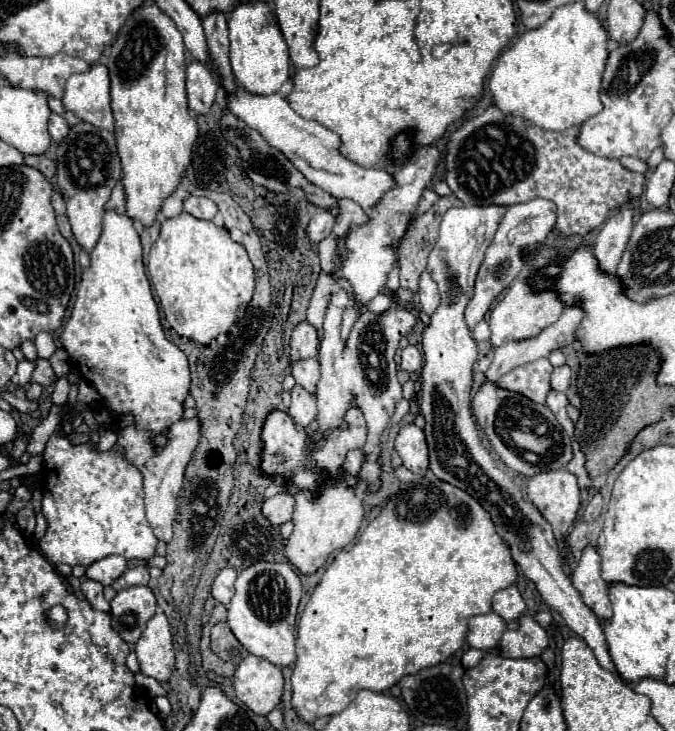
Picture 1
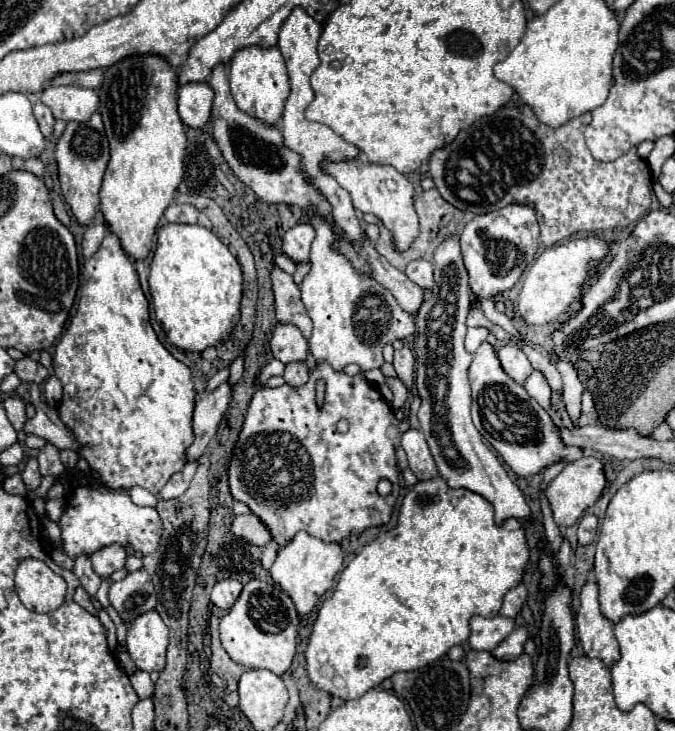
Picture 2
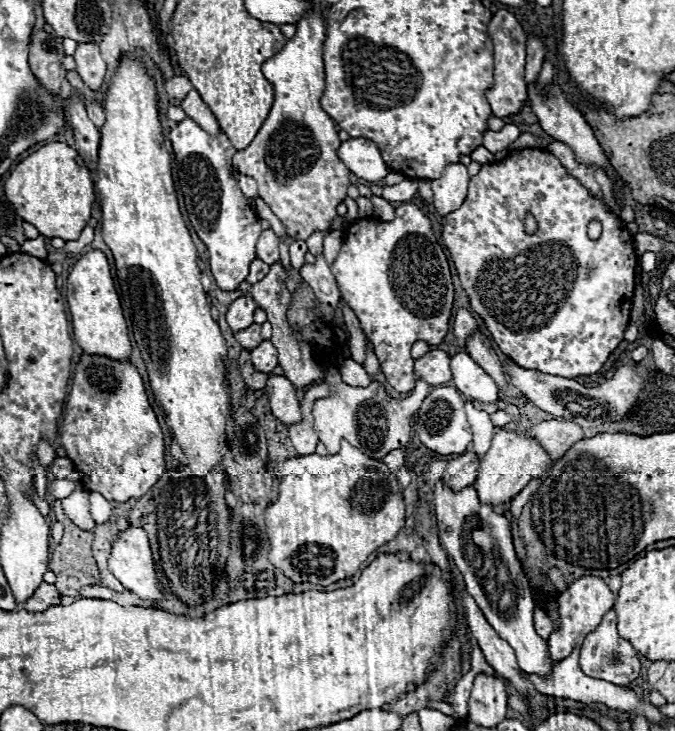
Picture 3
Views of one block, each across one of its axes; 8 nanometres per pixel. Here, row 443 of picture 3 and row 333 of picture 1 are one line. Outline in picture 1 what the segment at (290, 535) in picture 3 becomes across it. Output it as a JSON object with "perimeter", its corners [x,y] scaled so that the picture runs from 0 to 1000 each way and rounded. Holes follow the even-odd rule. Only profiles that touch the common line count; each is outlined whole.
{"perimeter":[[[516,421],[516,424],[510,427],[510,440],[507,440],[507,462],[510,462],[510,465],[513,465],[513,460],[516,460],[524,438],[530,435],[530,427],[533,427],[530,421]]]}

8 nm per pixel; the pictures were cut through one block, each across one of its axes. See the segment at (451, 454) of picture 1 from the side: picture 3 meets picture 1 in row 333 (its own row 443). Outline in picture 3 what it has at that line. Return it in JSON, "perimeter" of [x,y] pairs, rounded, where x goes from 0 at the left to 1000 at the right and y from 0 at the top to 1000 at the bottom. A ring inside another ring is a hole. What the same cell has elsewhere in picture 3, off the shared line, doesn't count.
{"perimeter":[[[652,528],[643,531],[631,547],[625,550],[619,566],[616,566],[616,594],[622,596],[625,607],[649,621],[687,621],[693,610],[699,607],[699,588],[690,575],[687,564],[687,547],[670,528]]]}

